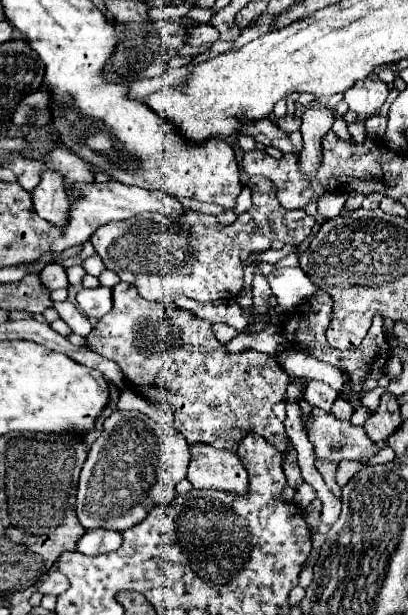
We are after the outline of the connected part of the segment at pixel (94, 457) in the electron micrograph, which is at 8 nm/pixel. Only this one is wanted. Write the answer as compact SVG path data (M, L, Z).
M114 411L104 421L100 437L92 443L88 457L84 461L78 495L76 495L76 515L86 529L104 527L114 531L124 531L140 523L148 511L156 505L168 505L174 499L174 487L184 479L184 471L190 461L188 443L184 437L166 423L158 423L140 411Z

